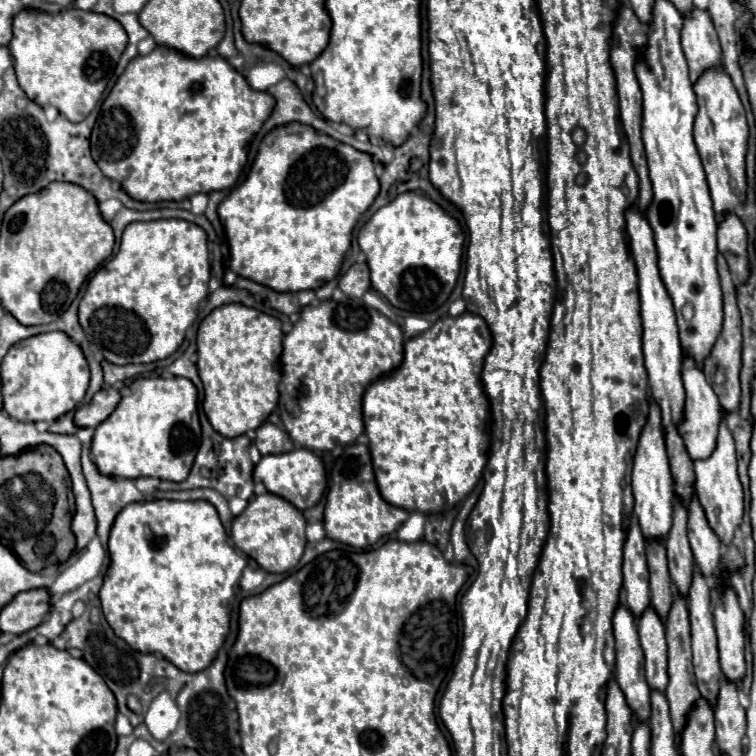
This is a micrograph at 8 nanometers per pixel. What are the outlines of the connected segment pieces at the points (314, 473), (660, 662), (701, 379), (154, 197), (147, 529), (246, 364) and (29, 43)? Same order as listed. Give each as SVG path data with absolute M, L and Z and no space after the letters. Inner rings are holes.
M294 449L290 453L282 455L266 455L254 469L254 481L262 481L266 489L274 495L284 497L290 501L296 509L304 511L308 507L318 505L326 491L326 467L318 455L314 455L310 449Z
M644 611L644 615L638 621L638 633L640 645L644 649L646 681L652 691L664 693L668 685L668 651L664 639L664 623L660 623L656 611Z
M684 359L682 379L684 379L684 389L686 389L686 407L684 407L684 423L680 423L680 435L694 461L708 459L708 455L712 455L712 451L716 449L718 427L726 413L722 411L722 405L720 405L716 393L712 391L712 387L708 385L704 373L696 369L692 359Z
M156 47L148 55L138 55L118 77L110 95L102 103L90 143L92 157L106 177L120 181L130 197L138 201L180 201L196 193L210 193L232 187L248 161L254 135L270 117L276 99L266 91L254 91L246 77L224 57L188 57L170 47ZM130 133L136 143L130 147Z
M166 499L152 503L130 503L114 521L108 553L110 567L100 589L100 603L116 635L120 635L136 651L162 653L186 673L206 669L224 645L230 631L230 617L224 603L236 593L242 571L248 565L248 559L230 545L218 511L210 503Z
M230 303L214 309L198 329L198 373L204 383L204 411L208 421L220 435L242 435L248 429L258 429L278 403L278 385L282 379L280 355L282 355L282 323L280 319L246 307L242 303Z
M76 7L58 13L24 9L14 17L14 37L8 45L14 57L14 69L24 93L38 105L56 107L66 119L82 121L100 101L108 75L114 71L128 45L124 27L94 11Z

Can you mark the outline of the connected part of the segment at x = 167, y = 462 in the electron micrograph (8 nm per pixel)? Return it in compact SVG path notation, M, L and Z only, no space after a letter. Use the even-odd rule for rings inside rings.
M136 379L130 385L130 395L122 397L114 413L96 427L92 455L104 475L124 479L158 477L166 481L184 481L198 453L200 437L198 389L190 379Z

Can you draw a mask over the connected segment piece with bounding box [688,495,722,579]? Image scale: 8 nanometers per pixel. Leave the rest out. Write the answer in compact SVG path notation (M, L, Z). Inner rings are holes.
M696 495L688 503L688 539L694 551L698 571L706 579L712 577L722 557L722 545L720 545L720 539L716 539L716 533L708 527L704 509L700 507Z

